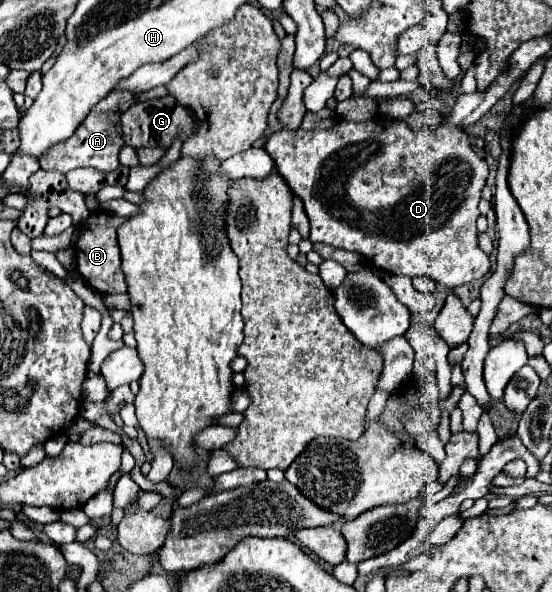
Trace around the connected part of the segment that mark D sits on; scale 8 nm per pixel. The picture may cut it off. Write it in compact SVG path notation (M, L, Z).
M338 119L336 125L332 129L318 129L318 131L304 131L304 129L296 129L296 131L278 131L274 135L270 135L268 139L268 155L274 159L276 163L276 171L280 175L284 175L288 187L302 199L304 203L304 211L310 219L310 241L312 243L326 243L332 247L340 247L346 251L354 251L360 253L368 259L368 263L388 271L388 273L396 273L396 275L408 275L408 277L418 277L418 275L428 275L432 277L436 283L448 287L450 291L458 285L470 283L474 279L482 279L488 271L490 271L490 259L488 255L478 247L478 231L476 231L476 219L480 215L478 211L478 203L480 203L480 193L482 187L486 185L486 177L488 177L488 165L482 157L476 155L476 151L470 145L470 139L466 135L466 131L462 129L450 129L444 125L438 127L430 127L430 129L422 129L422 131L412 131L404 121L392 121L392 119L370 119L364 123L350 123L344 119Z

